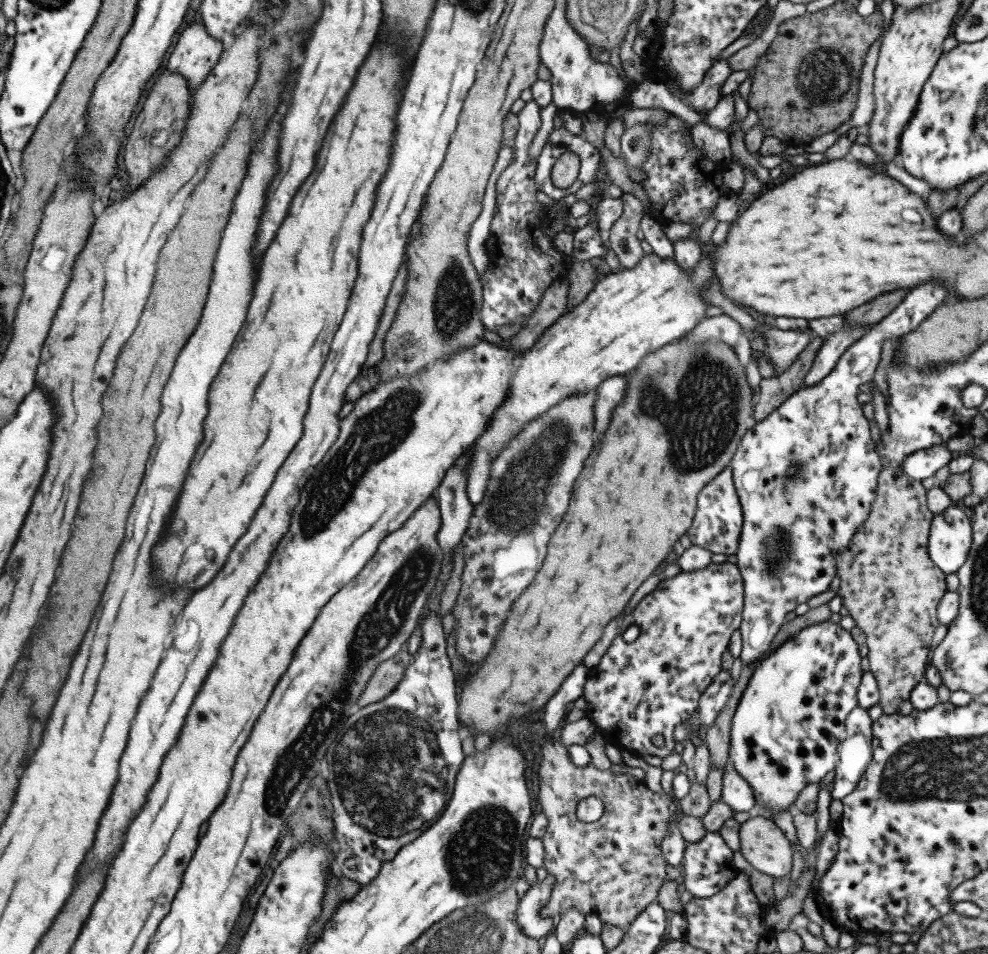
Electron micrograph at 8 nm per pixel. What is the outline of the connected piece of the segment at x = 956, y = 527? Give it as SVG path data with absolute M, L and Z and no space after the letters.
M955 506L947 507L931 520L927 541L929 560L945 575L955 573L971 546L970 520Z

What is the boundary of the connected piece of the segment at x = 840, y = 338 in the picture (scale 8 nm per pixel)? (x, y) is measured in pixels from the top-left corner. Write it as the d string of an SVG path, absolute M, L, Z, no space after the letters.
M844 314L814 318L808 320L807 324L813 334L824 341L820 344L817 354L814 354L815 358L808 373L804 376L801 388L813 386L825 378L825 375L829 374L837 364L838 358L845 352L845 349L868 329L867 325L846 326Z

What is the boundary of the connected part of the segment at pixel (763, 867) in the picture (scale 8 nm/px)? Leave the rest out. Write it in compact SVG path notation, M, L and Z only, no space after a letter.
M758 813L739 825L741 856L761 874L773 879L789 876L792 846L771 818Z

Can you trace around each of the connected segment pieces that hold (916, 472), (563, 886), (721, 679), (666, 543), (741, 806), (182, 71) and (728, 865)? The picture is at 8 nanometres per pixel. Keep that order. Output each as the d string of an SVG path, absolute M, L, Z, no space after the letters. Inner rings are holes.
M933 445L909 454L899 468L907 476L921 482L924 478L934 476L949 461L952 461L949 450L944 445Z
M555 733L551 739L547 738L547 741L544 743L542 747L541 753L541 763L539 763L539 776L538 776L538 792L537 792L537 800L539 801L539 808L541 808L541 817L545 819L547 826L545 834L540 838L543 847L543 858L542 858L542 867L545 871L547 871L547 875L553 876L553 888L551 888L551 893L549 893L549 899L547 899L547 903L545 907L539 911L541 917L553 917L553 915L558 914L561 916L569 910L569 908L575 908L577 912L581 912L583 916L593 913L602 923L615 926L617 929L621 929L621 931L627 930L628 924L635 918L643 909L645 909L650 903L654 903L656 901L656 892L661 888L661 884L663 884L665 879L665 859L661 855L661 850L659 849L659 843L664 836L667 836L667 826L669 825L669 818L673 820L673 816L675 816L675 800L669 798L664 793L655 793L651 790L647 789L647 786L642 783L643 780L637 779L632 775L627 774L614 774L611 773L609 769L599 770L595 769L591 763L583 767L577 767L571 763L569 759L569 755L567 755L567 747L563 747L561 743L559 743L559 734ZM586 796L595 796L595 798L601 800L601 804L603 805L603 811L598 820L593 822L585 823L577 820L575 817L575 806L577 806L577 802Z
M721 670L700 694L696 708L699 732L706 731L708 726L714 723L715 715L724 707L734 684L735 681L729 675L729 672Z
M683 335L645 354L637 363L637 366L629 374L625 375L627 384L625 396L619 402L619 406L613 408L613 416L609 420L607 430L595 442L593 450L589 452L587 460L585 460L585 464L581 468L581 474L577 476L577 482L573 482L573 490L571 490L573 494L571 494L569 502L573 502L573 500L575 502L569 504L569 508L567 508L567 512L563 516L563 522L555 528L555 532L553 532L553 536L551 536L551 540L547 544L547 556L543 560L541 570L535 574L533 582L523 590L521 598L517 598L517 602L513 602L513 612L509 611L508 617L505 619L504 624L502 624L503 628L500 628L501 634L496 634L497 642L495 642L495 648L489 652L489 658L485 658L485 662L473 674L469 675L469 678L467 678L469 681L465 683L459 694L459 713L457 715L459 726L465 724L467 728L473 728L474 730L471 734L467 731L463 735L471 735L474 738L476 731L489 732L489 736L497 734L499 732L497 728L503 728L509 722L515 722L515 720L525 718L529 714L535 714L549 700L549 696L559 688L563 678L573 670L575 664L581 662L581 658L587 654L587 650L597 642L597 638L601 636L603 626L609 622L607 618L617 616L623 610L627 600L631 598L631 594L637 590L637 586L665 560L665 556L669 554L673 542L686 534L686 530L689 529L693 521L697 492L716 474L719 474L721 470L728 467L733 454L736 453L737 445L742 435L754 425L751 421L751 413L753 413L756 397L753 395L753 390L749 388L749 384L745 379L744 368L739 364L733 348L724 342L705 341L700 345L694 345L694 342L689 337ZM697 416L703 418L703 424L695 424L693 422L693 418L697 418Z
M727 762L722 770L720 800L735 813L753 811L753 791L747 782L735 772L731 762Z
M192 21L182 32L179 32L179 36L173 44L173 50L169 52L169 58L167 58L167 64L165 64L166 69L183 76L189 90L193 92L217 62L217 58L222 52L221 44L222 42L215 40L215 37L207 32L201 21Z
M718 830L706 832L706 835L697 842L686 842L679 866L679 878L683 878L683 890L691 894L694 899L717 894L737 874L737 868L731 862L731 855L732 850L725 844Z

